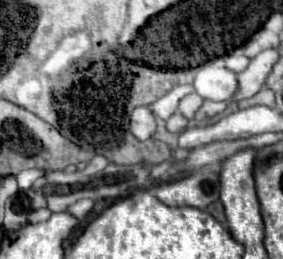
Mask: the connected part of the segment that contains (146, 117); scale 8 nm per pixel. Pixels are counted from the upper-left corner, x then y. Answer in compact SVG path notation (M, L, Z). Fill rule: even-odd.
M140 106L140 108L132 110L132 114L130 114L130 132L138 140L148 140L156 132L156 120L154 120L154 114L150 112L150 108Z

